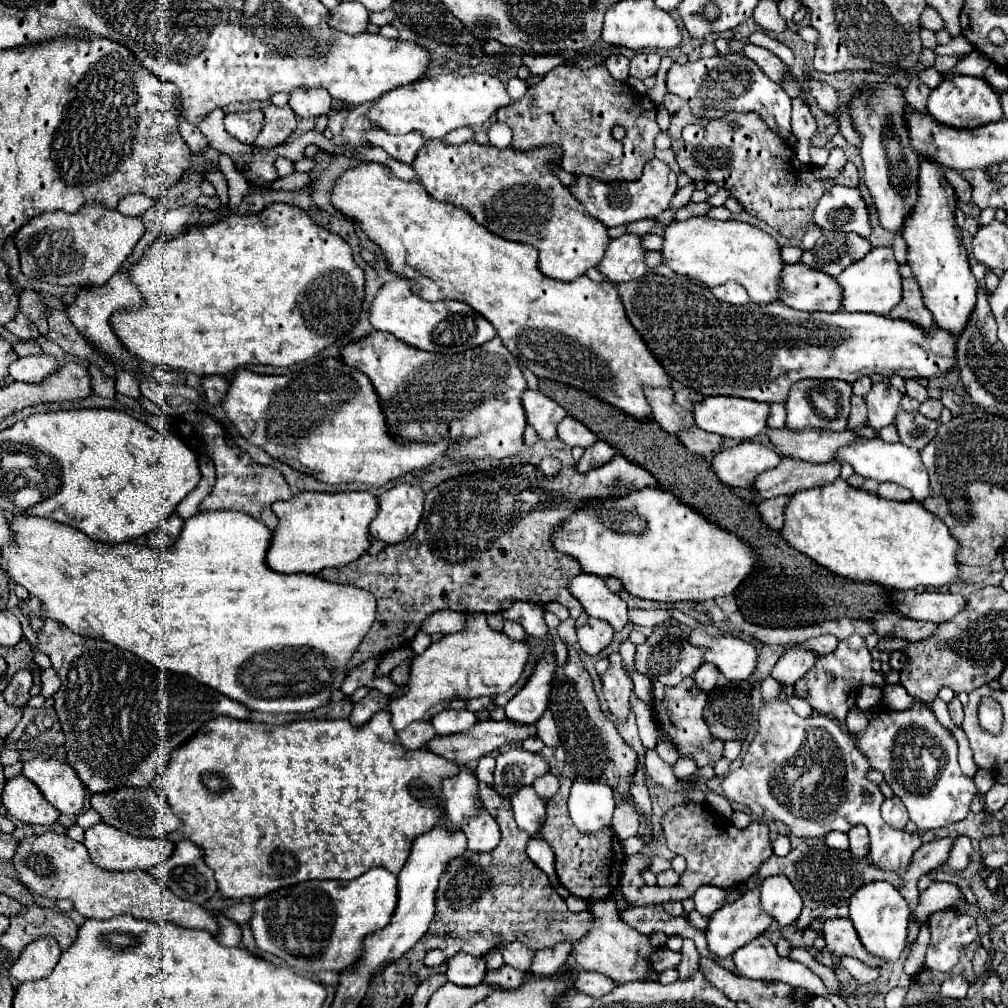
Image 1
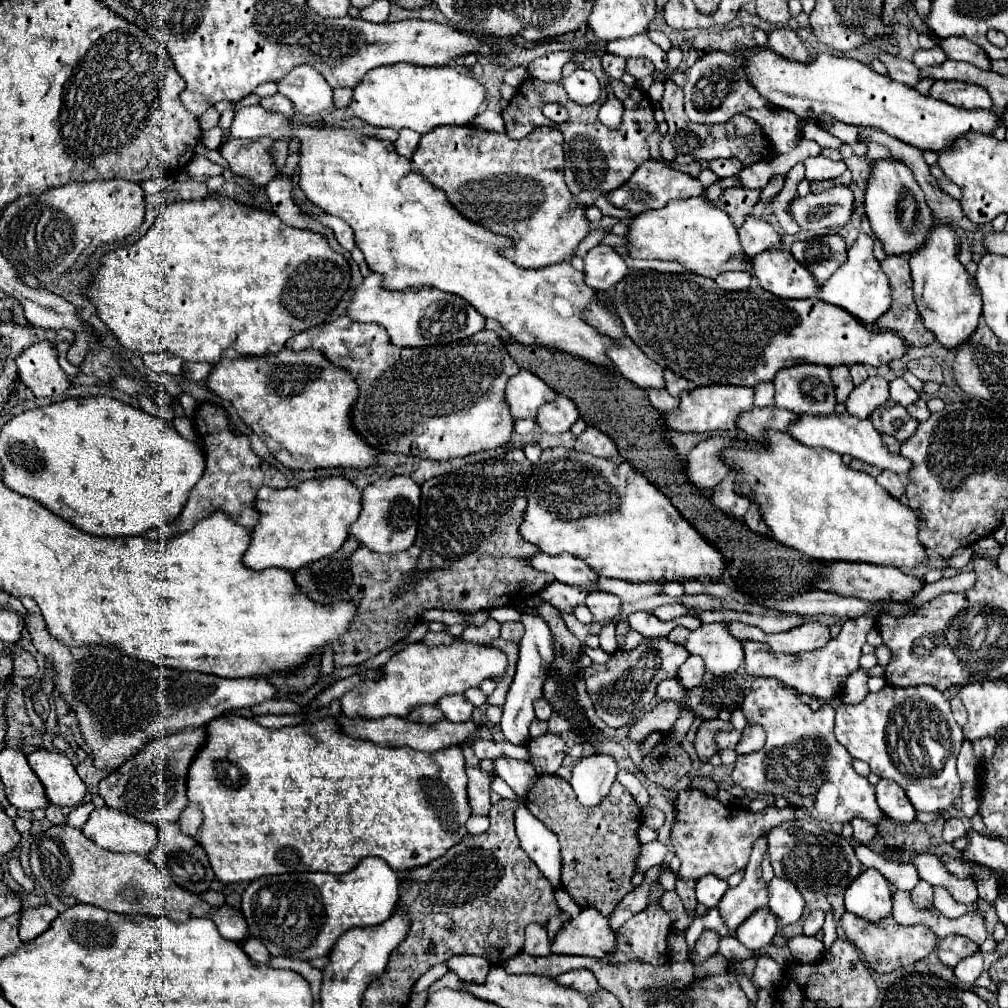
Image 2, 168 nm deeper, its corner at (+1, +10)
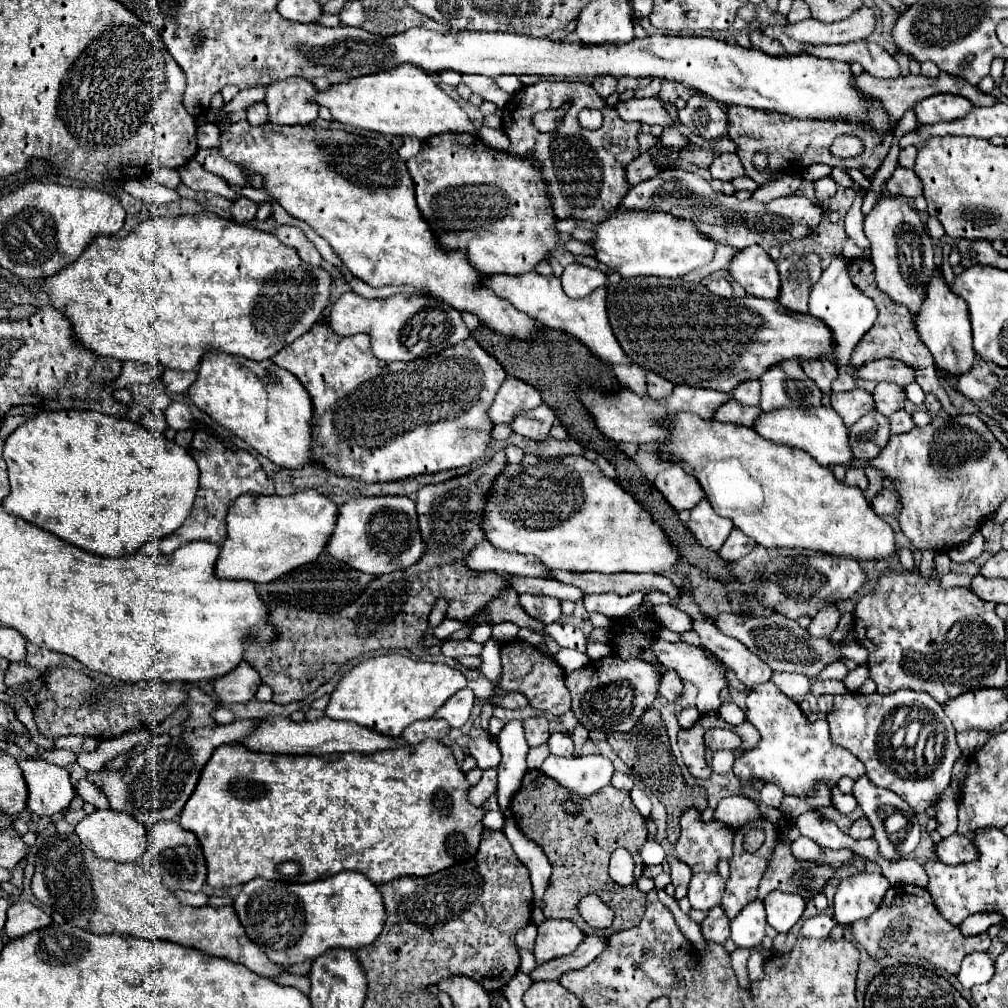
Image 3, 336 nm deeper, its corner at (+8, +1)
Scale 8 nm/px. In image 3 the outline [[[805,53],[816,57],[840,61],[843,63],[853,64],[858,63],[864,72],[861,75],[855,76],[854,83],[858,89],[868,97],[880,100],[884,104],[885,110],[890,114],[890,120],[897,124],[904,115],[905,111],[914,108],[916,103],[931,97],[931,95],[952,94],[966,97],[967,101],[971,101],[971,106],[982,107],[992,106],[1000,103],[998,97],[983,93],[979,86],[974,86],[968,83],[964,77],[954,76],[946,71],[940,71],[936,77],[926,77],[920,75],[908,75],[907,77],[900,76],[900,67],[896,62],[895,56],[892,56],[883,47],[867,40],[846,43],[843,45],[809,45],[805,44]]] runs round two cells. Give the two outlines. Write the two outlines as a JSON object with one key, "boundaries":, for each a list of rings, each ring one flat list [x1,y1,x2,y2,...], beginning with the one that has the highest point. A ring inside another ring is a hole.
{"boundaries":[[[867,40,846,43,843,45,809,45,805,44,805,53,816,57,840,61,843,63,858,63,864,72,881,79,891,79,900,76,900,67,883,47]],[[940,71,940,74,936,77,926,77,920,75,908,75,907,77,896,77,891,79,881,79,874,76,870,76,869,73,862,72,861,75,855,76,854,83,858,89,868,97,880,100,884,104,885,110,890,114,890,120,897,124,904,115,905,111,914,108,916,103,931,97,931,95,939,94,952,94,966,97,967,101,971,101,971,106,982,107,992,106,996,103,1000,103,998,97,990,95,989,93,983,93,980,91,979,86,974,86,968,83,964,77,954,76,946,71]]]}

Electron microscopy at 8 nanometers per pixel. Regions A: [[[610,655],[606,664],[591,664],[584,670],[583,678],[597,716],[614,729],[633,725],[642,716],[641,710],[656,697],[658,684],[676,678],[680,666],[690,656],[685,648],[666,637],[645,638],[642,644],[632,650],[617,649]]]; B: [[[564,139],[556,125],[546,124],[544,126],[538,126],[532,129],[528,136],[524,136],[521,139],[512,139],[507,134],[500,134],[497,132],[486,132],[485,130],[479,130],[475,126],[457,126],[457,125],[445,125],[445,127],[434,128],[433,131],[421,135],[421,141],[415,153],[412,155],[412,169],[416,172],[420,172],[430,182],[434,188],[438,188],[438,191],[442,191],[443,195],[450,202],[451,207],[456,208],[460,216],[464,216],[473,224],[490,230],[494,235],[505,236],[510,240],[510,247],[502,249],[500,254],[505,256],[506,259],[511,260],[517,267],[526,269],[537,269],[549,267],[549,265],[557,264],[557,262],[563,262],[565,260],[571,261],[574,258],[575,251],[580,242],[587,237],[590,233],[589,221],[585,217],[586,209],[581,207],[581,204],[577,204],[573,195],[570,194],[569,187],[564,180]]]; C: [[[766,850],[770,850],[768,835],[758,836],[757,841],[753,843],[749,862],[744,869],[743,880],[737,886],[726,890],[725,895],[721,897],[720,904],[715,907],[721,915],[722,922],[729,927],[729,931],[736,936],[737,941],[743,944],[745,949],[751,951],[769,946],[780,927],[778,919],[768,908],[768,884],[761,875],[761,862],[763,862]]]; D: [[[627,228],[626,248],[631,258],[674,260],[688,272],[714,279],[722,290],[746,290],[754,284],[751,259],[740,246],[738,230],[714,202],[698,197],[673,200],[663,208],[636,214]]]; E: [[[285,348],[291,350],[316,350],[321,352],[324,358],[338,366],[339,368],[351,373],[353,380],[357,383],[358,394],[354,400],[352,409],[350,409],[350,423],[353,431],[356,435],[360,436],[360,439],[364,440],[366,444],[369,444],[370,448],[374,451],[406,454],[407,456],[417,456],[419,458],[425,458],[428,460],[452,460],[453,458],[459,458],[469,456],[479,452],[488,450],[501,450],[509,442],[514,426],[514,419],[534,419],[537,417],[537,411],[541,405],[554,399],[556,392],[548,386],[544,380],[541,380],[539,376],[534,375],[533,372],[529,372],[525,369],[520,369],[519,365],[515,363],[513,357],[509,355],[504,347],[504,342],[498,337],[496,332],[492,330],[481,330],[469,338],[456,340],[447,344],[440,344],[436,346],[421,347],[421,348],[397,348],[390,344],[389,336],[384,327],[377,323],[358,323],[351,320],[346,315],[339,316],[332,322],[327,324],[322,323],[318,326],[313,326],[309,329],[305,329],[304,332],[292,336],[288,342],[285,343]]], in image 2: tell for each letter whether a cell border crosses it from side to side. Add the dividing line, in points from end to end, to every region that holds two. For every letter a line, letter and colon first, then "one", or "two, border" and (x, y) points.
A: one
B: one
C: two, border (767, 907), (759, 907), (734, 933)
D: two, border (749, 271), (732, 269), (722, 271), (713, 278)
E: two, border (519, 368), (518, 372), (505, 384), (503, 392), (505, 406), (513, 419)

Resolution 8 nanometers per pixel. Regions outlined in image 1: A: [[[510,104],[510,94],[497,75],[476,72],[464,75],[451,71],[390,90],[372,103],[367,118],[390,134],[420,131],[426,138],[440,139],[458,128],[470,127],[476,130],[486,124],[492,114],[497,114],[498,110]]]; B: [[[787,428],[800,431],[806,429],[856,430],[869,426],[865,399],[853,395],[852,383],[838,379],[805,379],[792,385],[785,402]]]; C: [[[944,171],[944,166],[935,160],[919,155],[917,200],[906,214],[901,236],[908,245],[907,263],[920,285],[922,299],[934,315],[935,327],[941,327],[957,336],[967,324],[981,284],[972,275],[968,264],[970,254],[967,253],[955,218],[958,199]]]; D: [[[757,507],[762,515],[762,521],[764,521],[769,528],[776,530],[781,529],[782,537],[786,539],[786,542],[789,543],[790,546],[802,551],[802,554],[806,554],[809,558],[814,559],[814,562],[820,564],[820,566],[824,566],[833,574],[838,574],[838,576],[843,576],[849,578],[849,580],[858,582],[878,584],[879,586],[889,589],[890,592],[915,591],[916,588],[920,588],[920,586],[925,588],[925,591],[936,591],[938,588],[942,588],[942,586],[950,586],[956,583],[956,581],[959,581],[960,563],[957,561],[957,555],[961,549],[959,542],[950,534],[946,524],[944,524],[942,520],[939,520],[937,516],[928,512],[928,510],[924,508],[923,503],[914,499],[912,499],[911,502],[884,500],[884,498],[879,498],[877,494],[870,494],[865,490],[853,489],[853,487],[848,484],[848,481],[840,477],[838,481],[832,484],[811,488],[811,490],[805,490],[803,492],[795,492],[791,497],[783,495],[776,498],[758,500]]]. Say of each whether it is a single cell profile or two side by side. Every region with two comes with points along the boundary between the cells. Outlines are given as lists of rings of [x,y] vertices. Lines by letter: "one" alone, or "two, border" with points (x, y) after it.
A: one
B: two, border (853, 395), (850, 398), (847, 420), (848, 428)
C: one
D: two, border (791, 497), (789, 504), (784, 509), (784, 519), (781, 528)

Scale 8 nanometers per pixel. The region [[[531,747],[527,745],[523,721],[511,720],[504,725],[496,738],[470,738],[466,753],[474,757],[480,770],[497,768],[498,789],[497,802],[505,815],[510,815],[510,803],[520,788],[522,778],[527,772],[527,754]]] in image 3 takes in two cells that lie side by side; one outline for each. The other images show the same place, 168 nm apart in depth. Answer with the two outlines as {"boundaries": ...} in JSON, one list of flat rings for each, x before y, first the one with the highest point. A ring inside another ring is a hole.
{"boundaries":[[[511,720,504,725,495,738,501,751,498,764,497,802,505,815,510,815,510,803,520,788,522,778,527,772,527,754,531,749,527,745,523,721]],[[470,738,466,753,474,757,480,770,497,768,501,762,501,751,495,738]]]}

